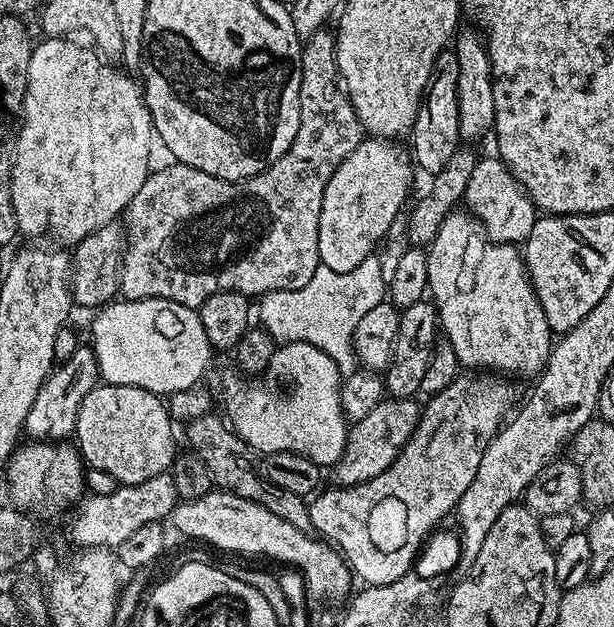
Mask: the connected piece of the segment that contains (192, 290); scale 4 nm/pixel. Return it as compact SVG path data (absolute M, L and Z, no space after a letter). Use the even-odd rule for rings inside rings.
M322 28L313 33L309 38L304 39L301 51L301 79L299 80L299 132L295 132L295 140L279 160L271 163L263 172L255 176L245 178L241 182L228 182L222 178L211 176L199 168L191 168L180 164L165 166L162 170L154 169L149 175L149 179L135 192L131 204L123 212L123 253L121 255L121 288L119 291L122 299L134 302L144 298L162 298L178 302L184 306L194 308L203 304L207 296L215 296L215 292L224 290L234 290L240 294L250 296L260 296L269 294L273 290L294 290L303 288L311 276L315 276L317 267L321 265L319 256L319 212L323 208L323 192L327 188L327 180L339 168L339 164L363 141L363 131L361 121L355 112L355 108L349 102L349 96L345 93L341 79L337 72L337 57L335 48L337 40L334 31L329 28Z

